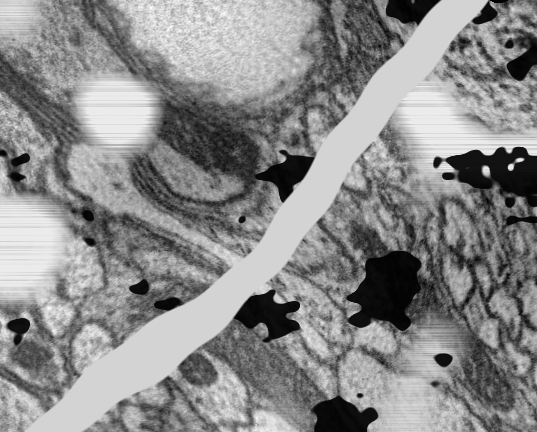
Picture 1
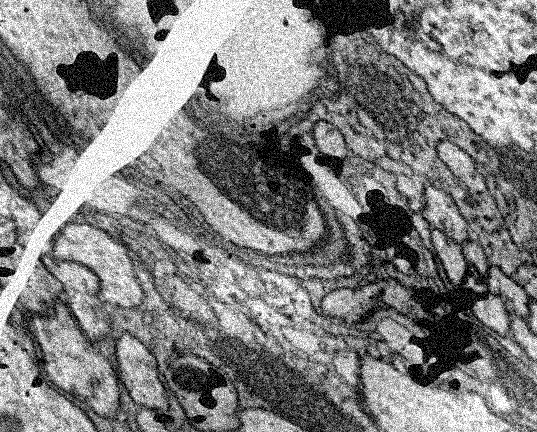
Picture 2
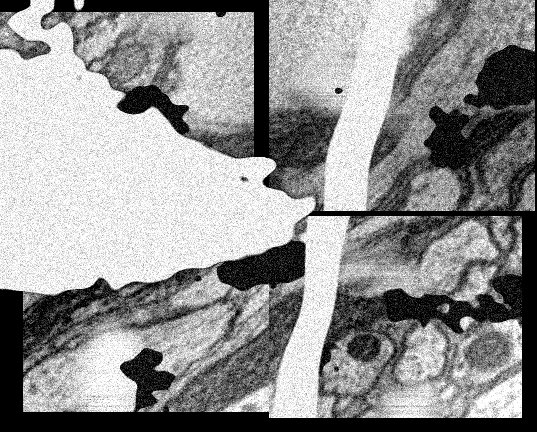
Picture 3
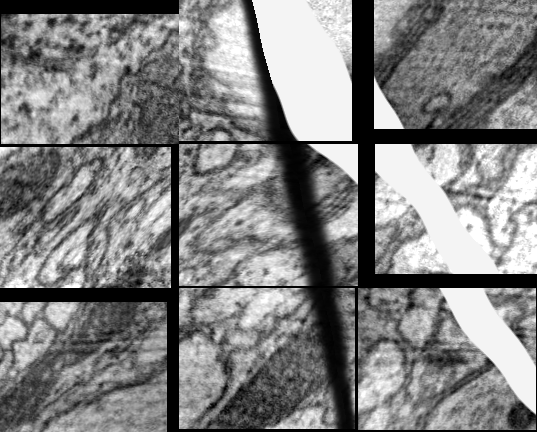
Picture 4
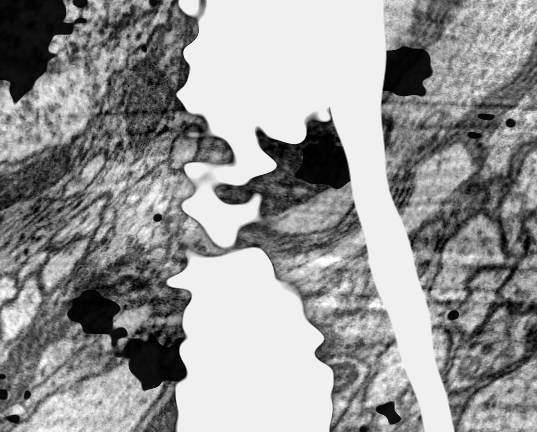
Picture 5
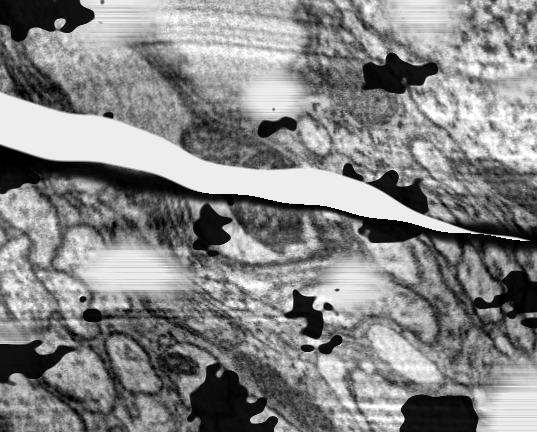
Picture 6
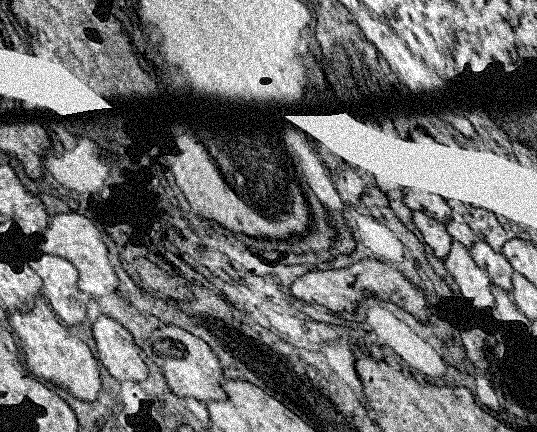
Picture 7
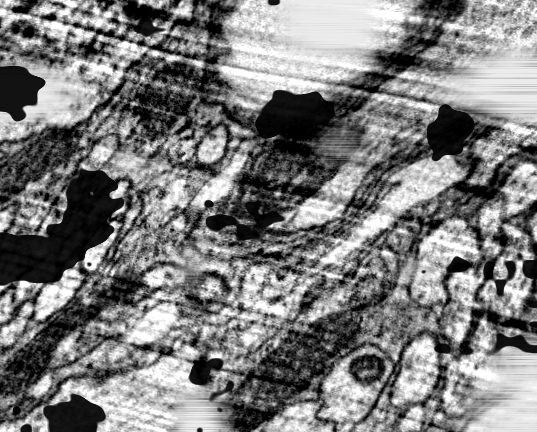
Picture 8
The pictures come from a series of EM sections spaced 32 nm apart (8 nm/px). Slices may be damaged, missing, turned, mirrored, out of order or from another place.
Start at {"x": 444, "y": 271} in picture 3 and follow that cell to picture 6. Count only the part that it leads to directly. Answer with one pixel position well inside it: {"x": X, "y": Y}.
{"x": 84, "y": 254}

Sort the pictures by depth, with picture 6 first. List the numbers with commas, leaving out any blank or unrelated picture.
6, 7, 2, 8, 5, 4, 1, 3

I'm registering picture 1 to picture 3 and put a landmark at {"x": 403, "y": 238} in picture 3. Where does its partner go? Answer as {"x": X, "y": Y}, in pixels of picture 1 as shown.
{"x": 117, "y": 232}

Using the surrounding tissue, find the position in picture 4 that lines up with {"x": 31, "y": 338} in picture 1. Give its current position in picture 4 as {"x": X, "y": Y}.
{"x": 445, "y": 345}

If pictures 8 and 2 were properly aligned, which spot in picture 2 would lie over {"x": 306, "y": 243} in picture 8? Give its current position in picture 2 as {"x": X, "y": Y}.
{"x": 252, "y": 261}

